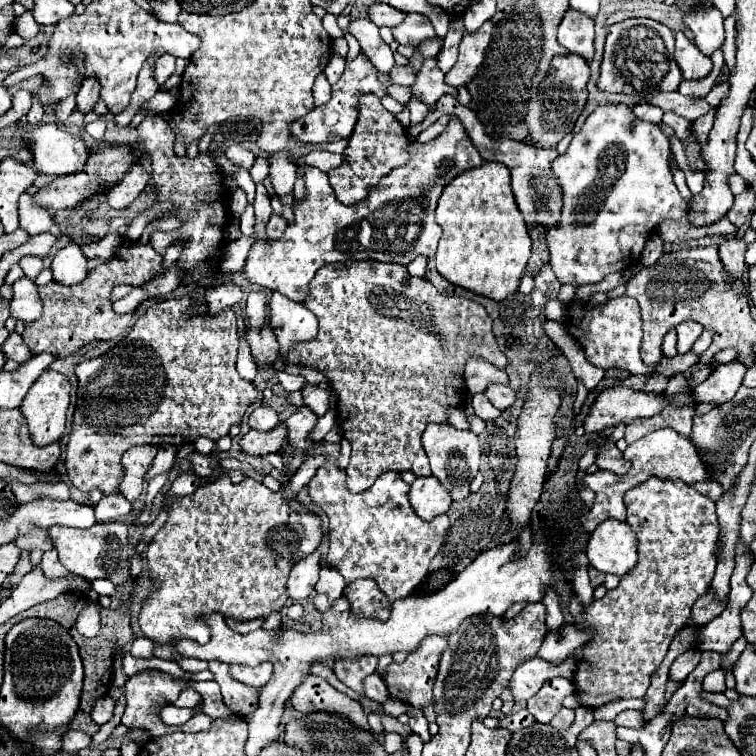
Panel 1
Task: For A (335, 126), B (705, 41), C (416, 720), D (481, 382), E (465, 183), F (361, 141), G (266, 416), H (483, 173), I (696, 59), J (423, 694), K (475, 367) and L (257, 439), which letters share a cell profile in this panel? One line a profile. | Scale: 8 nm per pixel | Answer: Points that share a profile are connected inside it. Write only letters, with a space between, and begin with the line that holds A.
A
B
C
D K
E H
F
G
I
J
L

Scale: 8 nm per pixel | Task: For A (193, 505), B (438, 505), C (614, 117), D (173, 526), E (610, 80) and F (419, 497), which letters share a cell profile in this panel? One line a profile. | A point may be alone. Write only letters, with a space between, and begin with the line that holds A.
A D
B F
C
E

